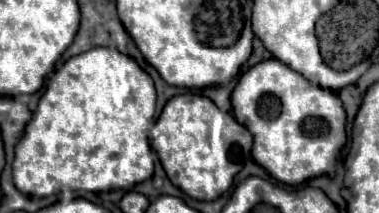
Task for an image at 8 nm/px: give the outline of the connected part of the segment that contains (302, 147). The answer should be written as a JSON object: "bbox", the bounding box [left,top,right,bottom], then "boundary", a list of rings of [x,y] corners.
{"bbox":[231,59,347,185],"boundary":[[[267,59],[239,77],[231,101],[235,119],[255,137],[253,159],[271,177],[285,185],[299,185],[311,177],[333,175],[335,157],[347,139],[345,109],[333,91],[315,87],[279,59]]]}

